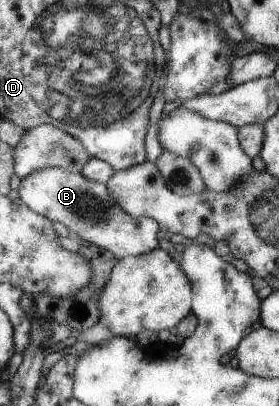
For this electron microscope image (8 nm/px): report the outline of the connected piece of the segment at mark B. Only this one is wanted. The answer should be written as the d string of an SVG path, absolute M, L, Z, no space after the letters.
M64 167L43 168L21 179L19 198L33 211L64 224L72 235L88 236L111 250L118 259L149 253L159 247L161 227L159 220L150 217L133 217L114 199L112 191L103 182L73 173Z

